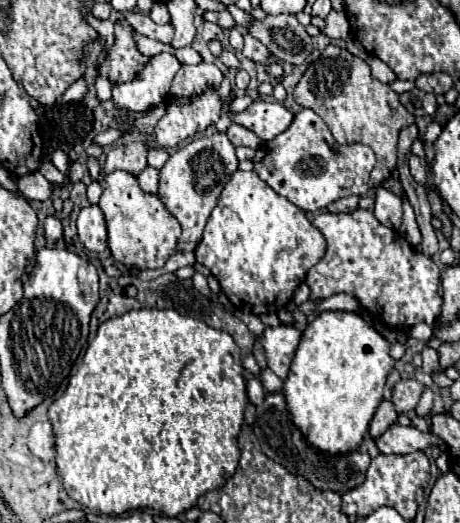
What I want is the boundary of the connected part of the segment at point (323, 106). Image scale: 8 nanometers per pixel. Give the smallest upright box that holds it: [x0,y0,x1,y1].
[294,45,414,187]

